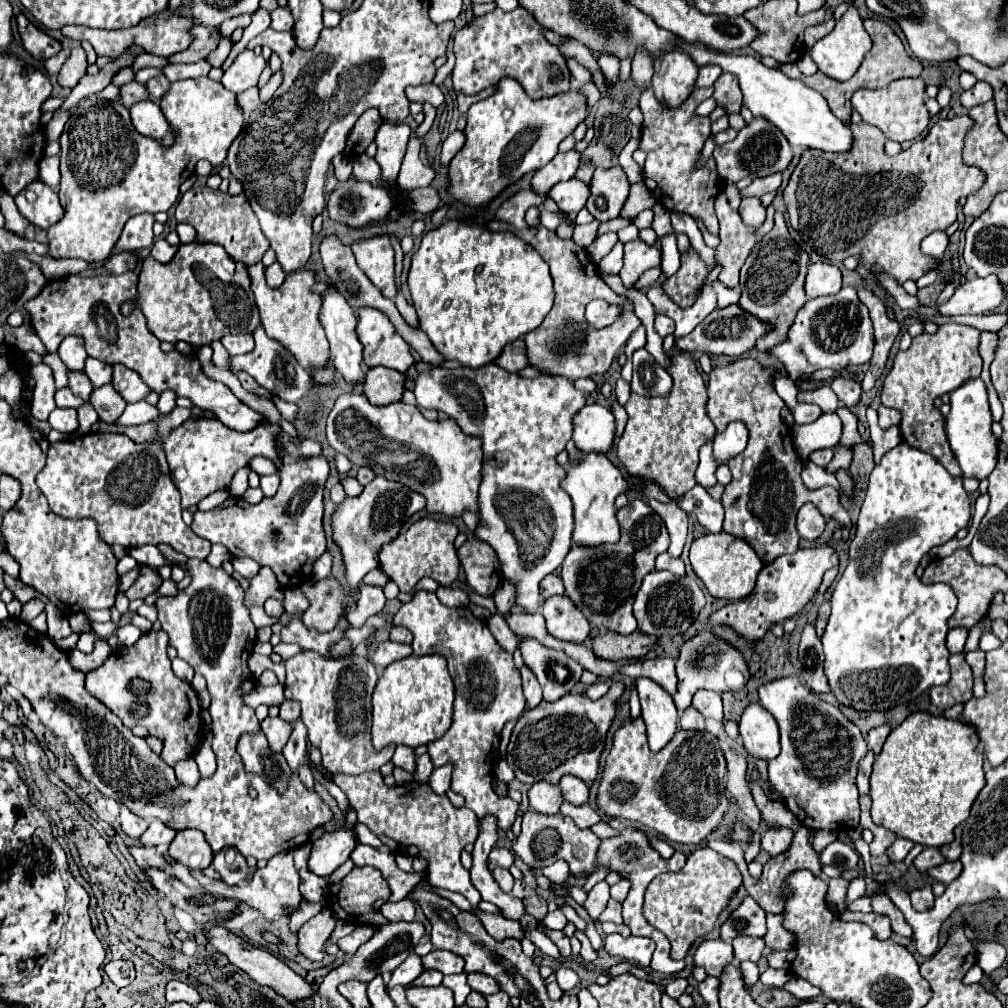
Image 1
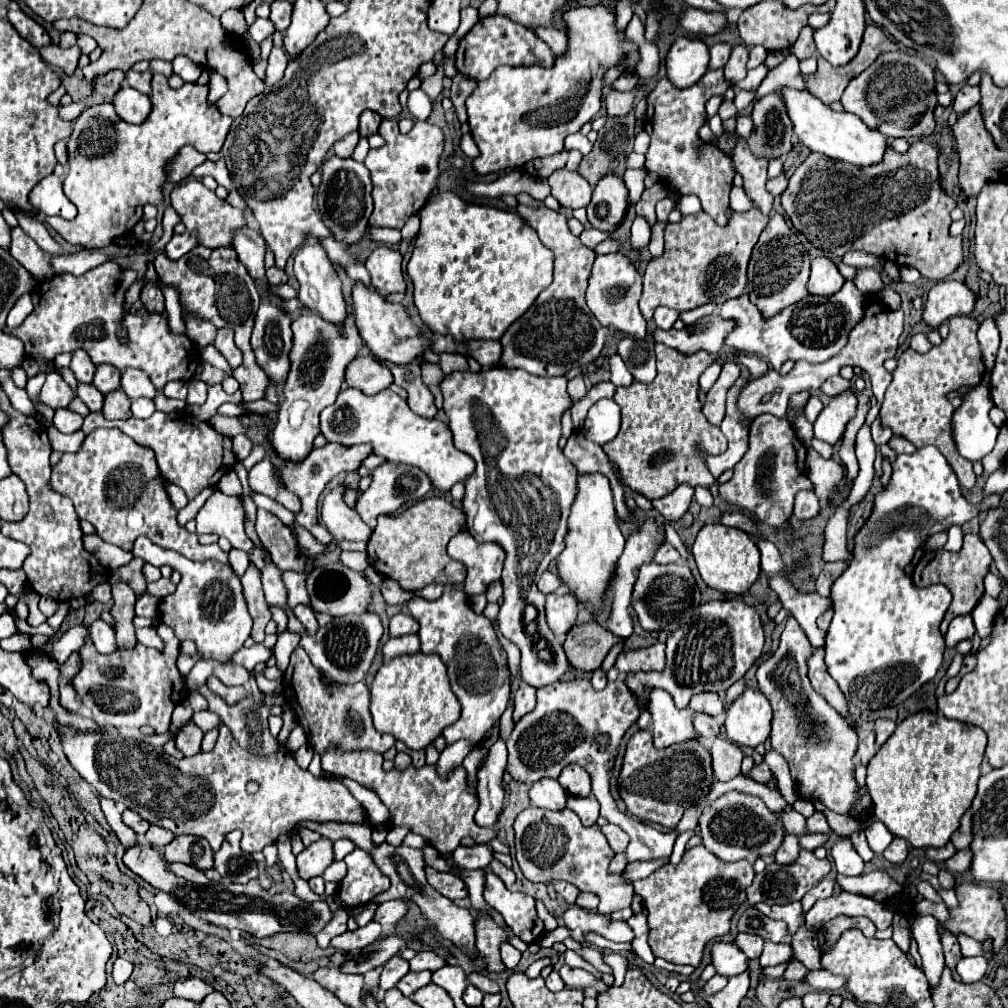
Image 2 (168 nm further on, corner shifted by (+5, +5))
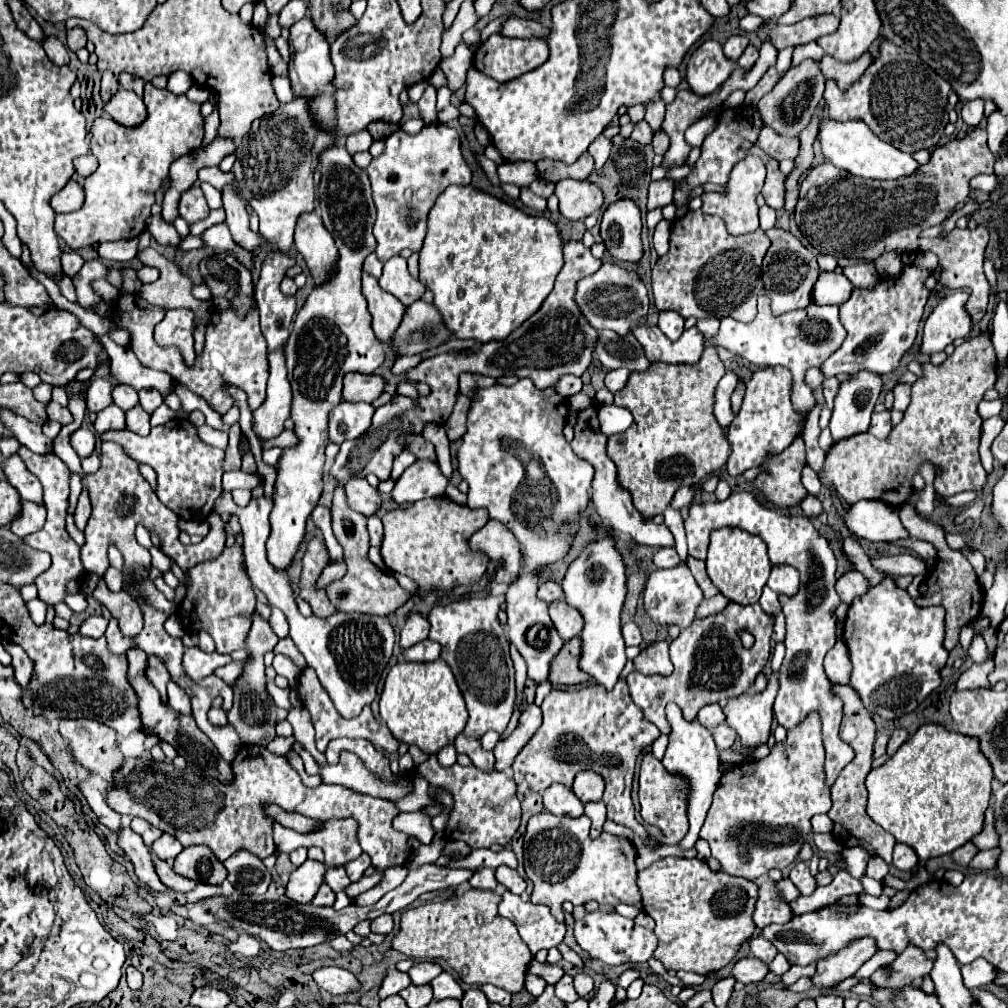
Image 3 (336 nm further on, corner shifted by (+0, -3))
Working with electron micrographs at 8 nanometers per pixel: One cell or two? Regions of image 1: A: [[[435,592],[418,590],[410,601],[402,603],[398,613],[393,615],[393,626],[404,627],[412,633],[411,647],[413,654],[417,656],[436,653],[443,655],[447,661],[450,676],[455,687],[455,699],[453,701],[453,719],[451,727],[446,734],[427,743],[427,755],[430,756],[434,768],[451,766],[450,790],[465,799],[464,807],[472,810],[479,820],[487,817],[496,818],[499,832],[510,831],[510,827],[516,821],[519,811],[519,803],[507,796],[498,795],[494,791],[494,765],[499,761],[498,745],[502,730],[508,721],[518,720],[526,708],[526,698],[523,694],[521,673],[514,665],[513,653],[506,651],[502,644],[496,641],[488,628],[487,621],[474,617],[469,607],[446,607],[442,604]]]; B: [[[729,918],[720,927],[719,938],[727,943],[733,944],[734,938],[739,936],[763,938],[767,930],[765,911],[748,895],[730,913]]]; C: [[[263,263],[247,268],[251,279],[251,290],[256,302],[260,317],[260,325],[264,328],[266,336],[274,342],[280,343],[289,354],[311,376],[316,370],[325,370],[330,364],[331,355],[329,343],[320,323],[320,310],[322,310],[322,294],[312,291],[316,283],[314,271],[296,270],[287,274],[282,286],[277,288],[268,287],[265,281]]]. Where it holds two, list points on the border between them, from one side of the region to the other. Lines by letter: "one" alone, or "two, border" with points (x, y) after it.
A: one
B: one
C: one

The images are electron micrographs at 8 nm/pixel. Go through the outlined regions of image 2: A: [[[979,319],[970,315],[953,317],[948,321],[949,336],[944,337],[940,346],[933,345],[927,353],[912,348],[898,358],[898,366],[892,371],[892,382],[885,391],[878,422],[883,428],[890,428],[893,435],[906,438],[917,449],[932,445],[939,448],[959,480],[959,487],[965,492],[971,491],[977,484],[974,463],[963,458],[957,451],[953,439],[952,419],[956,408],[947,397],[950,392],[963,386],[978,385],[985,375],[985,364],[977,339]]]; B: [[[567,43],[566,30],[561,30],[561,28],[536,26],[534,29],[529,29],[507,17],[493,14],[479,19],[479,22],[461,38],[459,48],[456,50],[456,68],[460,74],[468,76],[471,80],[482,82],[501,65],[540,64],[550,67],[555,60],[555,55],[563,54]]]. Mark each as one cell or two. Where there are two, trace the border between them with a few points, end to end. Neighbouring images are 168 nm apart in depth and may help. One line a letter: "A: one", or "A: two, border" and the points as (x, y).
A: one
B: two, border (532, 29), (544, 42), (556, 54)

